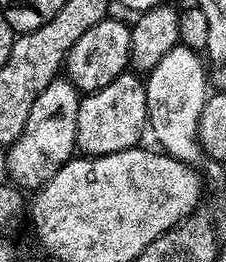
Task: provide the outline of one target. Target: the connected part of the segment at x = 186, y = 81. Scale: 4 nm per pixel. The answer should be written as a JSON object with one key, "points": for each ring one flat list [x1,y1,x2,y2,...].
{"points":[[177,46,162,58,146,78,144,93,148,99,148,124,150,132,160,139,159,147,176,160,192,162,199,155,198,129,200,115,210,95,210,80,206,75,206,64,195,51]]}

